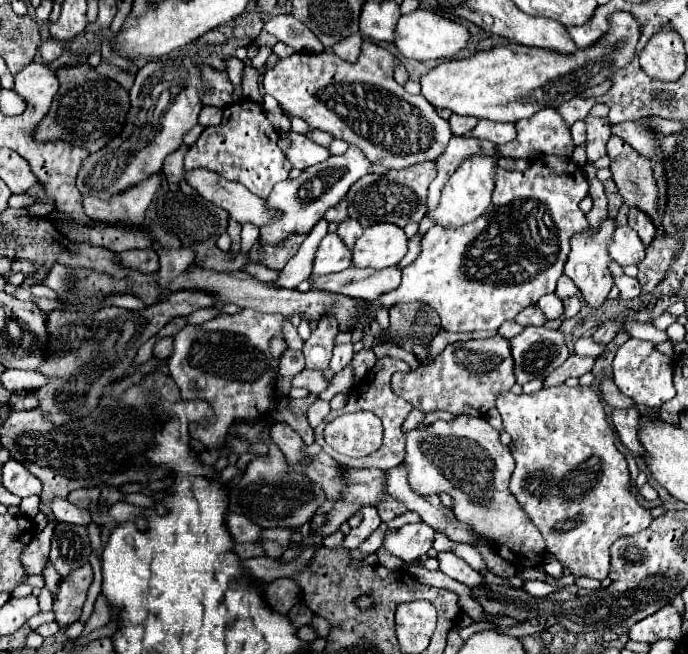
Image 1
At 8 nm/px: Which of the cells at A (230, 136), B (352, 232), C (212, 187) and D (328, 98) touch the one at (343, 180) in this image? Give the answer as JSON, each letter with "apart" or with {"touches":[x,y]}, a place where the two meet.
{"A":{"touches":[274,185]},"B":"apart","C":{"touches":[271,212]},"D":{"touches":[362,153]}}

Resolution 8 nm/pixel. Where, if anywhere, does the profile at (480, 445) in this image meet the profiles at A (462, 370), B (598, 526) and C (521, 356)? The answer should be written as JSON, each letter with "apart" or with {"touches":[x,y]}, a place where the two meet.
{"A":{"touches":[471,415]},"B":{"touches":[520,504]},"C":"apart"}

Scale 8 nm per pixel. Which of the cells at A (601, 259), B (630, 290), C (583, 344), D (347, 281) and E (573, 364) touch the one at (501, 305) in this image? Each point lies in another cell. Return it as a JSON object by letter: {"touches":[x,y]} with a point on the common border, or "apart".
{"A":{"touches":[569,247]},"B":"apart","C":"apart","D":{"touches":[388,291]},"E":"apart"}

